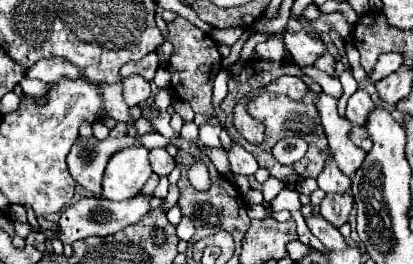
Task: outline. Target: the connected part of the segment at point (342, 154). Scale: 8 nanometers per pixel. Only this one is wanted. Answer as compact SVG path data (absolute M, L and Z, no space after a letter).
M319 92L319 96L313 102L321 116L321 126L325 130L325 136L329 140L329 150L333 152L339 170L351 176L365 160L365 152L349 140L353 124L337 112L337 100L333 96Z

